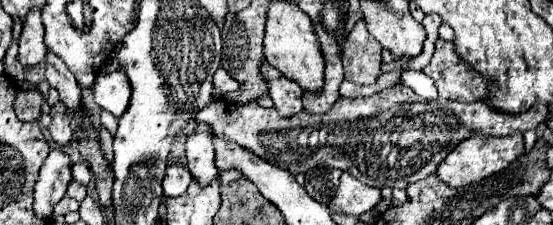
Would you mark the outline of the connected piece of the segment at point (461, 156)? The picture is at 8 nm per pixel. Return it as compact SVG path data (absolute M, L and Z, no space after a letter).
M473 132L471 138L463 140L463 144L459 144L459 148L455 148L453 152L447 154L443 164L439 164L439 168L437 168L437 174L449 186L455 186L455 188L467 186L467 184L479 182L495 172L501 172L523 152L525 152L525 142L523 142L521 132L515 132L511 136L485 136L483 132Z

